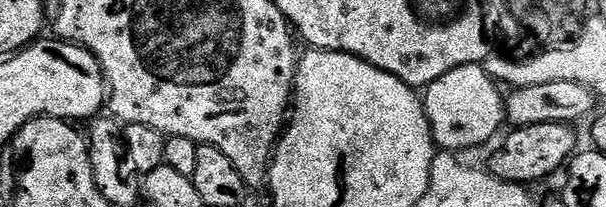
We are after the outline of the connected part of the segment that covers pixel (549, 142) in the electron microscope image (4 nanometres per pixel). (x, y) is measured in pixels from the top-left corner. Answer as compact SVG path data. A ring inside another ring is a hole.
M560 122L559 124L531 124L510 129L510 134L504 135L505 143L489 158L488 173L500 182L514 184L530 184L553 174L557 169L564 167L574 157L578 149L577 138L573 135L572 125Z

